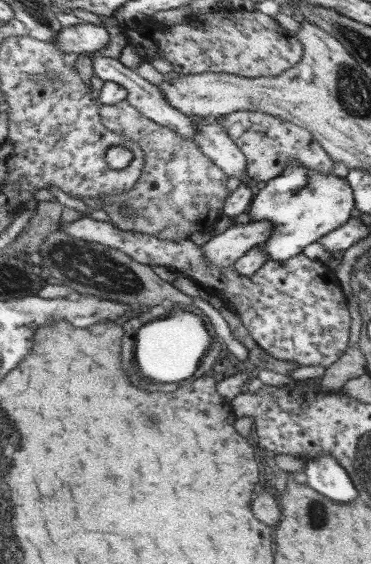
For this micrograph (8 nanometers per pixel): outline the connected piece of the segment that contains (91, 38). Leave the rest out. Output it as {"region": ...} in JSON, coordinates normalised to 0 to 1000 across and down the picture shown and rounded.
{"region":[[[224,39],[199,48],[164,51],[164,60],[151,66],[146,76],[164,90],[229,96],[294,83],[299,62],[283,48]]]}

